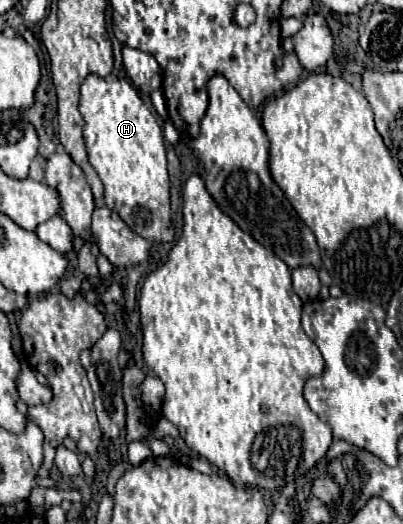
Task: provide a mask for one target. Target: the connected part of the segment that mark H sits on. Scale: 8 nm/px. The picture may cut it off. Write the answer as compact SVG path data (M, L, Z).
M91 74L81 84L79 112L85 118L83 140L89 162L105 186L105 198L97 200L97 204L115 210L145 240L171 242L173 230L163 130L149 106L139 98L135 86L114 74L104 78Z

